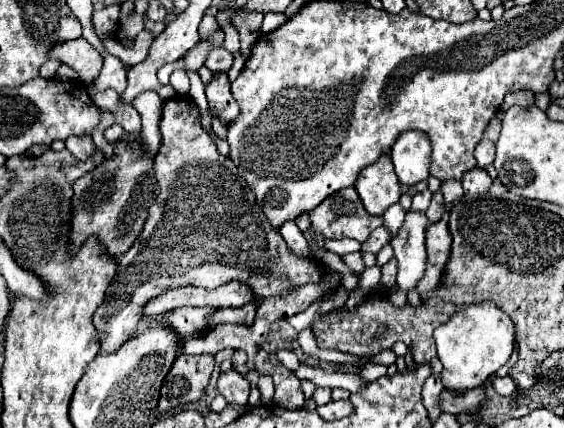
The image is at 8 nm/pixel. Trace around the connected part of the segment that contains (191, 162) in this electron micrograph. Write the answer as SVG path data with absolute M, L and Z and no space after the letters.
M189 95L163 101L159 129L163 143L153 171L161 189L155 205L149 207L143 231L119 259L105 301L95 311L93 323L101 331L101 353L111 353L131 339L143 317L143 305L169 289L185 285L211 289L227 281L243 281L259 299L267 299L287 287L317 283L323 275L319 261L289 253L283 237L267 225L233 161L217 151L215 141L203 129L201 111Z

